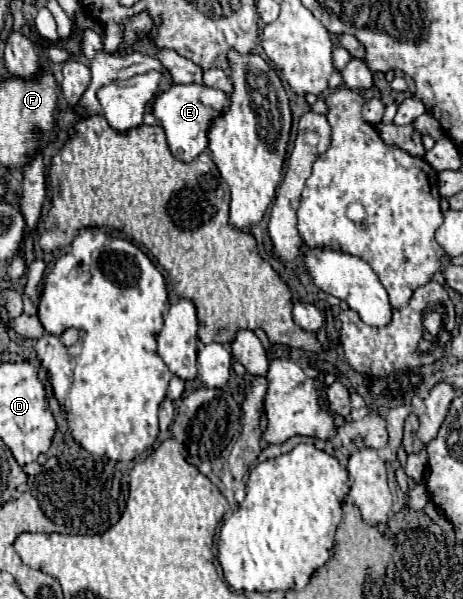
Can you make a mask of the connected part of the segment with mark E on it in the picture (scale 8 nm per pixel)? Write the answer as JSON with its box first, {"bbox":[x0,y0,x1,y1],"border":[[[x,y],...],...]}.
{"bbox":[152,83,228,161],"border":[[[190,83],[190,85],[172,85],[168,91],[160,93],[152,101],[152,115],[158,119],[158,123],[166,131],[172,155],[182,161],[192,161],[208,147],[206,131],[208,131],[210,121],[216,115],[220,115],[226,107],[228,107],[226,93],[212,89],[212,87],[206,87],[206,85]]]}

